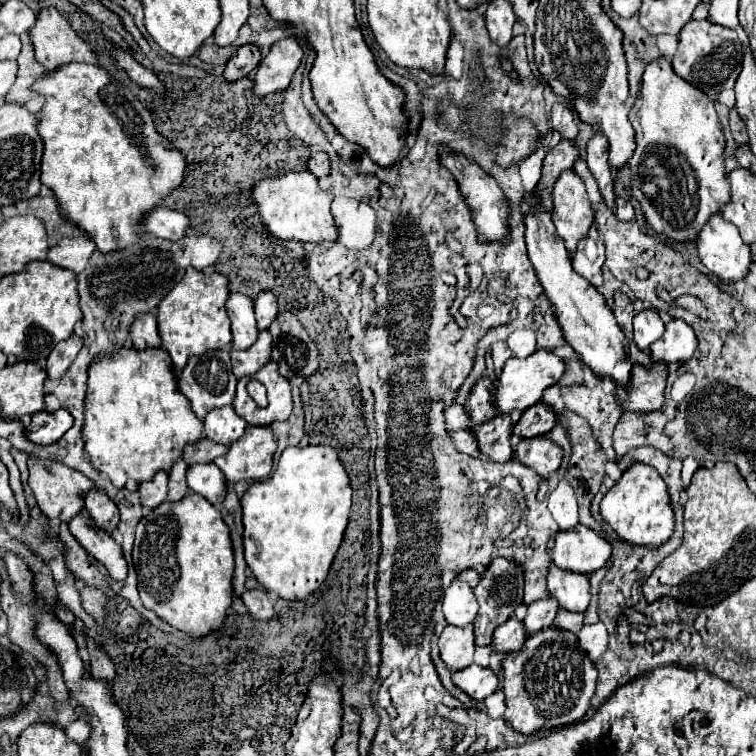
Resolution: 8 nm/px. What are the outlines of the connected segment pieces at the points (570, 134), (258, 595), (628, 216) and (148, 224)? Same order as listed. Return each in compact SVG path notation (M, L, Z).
M554 103L552 113L550 113L550 125L554 131L558 131L562 135L562 139L568 139L568 141L576 139L578 129L574 123L574 115L564 103Z
M252 589L252 591L244 591L242 601L248 609L248 613L256 619L270 619L274 615L274 605L272 599L268 597L268 593L264 589Z
M617 197L615 215L620 221L632 221L634 219L634 207L626 199Z
M156 207L154 211L146 213L146 219L142 219L142 229L162 239L180 239L188 225L190 221L186 215L166 207Z

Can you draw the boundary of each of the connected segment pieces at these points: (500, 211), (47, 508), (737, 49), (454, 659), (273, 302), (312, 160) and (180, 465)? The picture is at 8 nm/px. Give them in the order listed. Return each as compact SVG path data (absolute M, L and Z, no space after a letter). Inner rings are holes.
M442 151L442 165L450 169L450 173L454 175L454 179L460 185L460 191L466 195L468 205L472 209L472 217L478 229L478 239L482 241L498 241L498 239L506 239L508 235L508 225L506 225L506 215L508 215L508 203L498 187L498 183L494 179L490 179L490 175L486 175L476 163L470 163L464 155L452 155L450 151Z
M32 457L28 459L28 469L30 469L28 485L34 491L38 507L42 509L42 513L50 521L68 523L70 519L74 519L74 515L82 513L84 497L94 487L94 483L88 477L84 477L82 473L78 473L78 471L66 467L66 465L60 465L56 461L36 461Z
M688 21L680 31L680 43L672 67L684 81L698 87L708 97L716 97L720 91L732 89L736 83L742 69L742 43L732 29L710 21Z
M470 623L466 627L446 625L446 629L440 635L438 647L440 647L442 661L452 671L460 671L460 669L472 665L472 657L474 657L472 625Z
M260 291L254 301L254 313L258 321L258 329L268 329L270 323L278 315L278 299L270 291Z
M314 151L308 157L308 171L314 173L316 177L326 177L330 171L330 161L324 151Z
M178 459L170 473L168 473L168 497L166 501L180 501L186 493L188 493L188 485L186 485L186 461Z

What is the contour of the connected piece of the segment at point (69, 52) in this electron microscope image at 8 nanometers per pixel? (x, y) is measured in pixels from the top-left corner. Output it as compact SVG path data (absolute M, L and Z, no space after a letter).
M46 7L36 15L36 23L28 35L34 43L34 55L46 71L72 61L96 63L94 51L70 29L70 23L54 7Z

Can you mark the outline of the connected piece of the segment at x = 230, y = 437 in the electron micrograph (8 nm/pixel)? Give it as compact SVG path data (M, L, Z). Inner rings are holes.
M232 405L214 409L204 417L206 437L222 445L232 445L242 435L244 429L246 421L242 421L242 417L234 411Z

